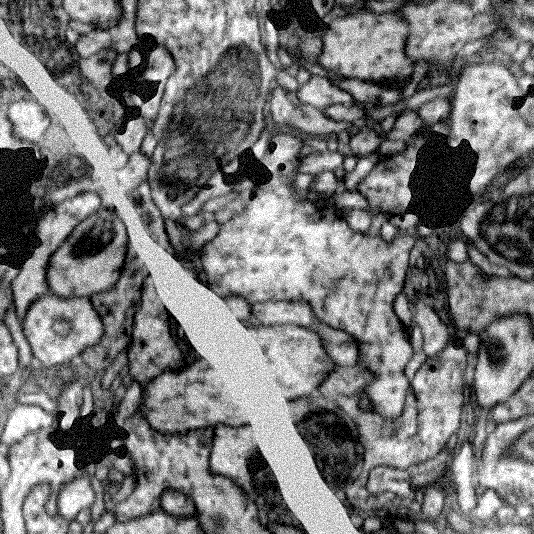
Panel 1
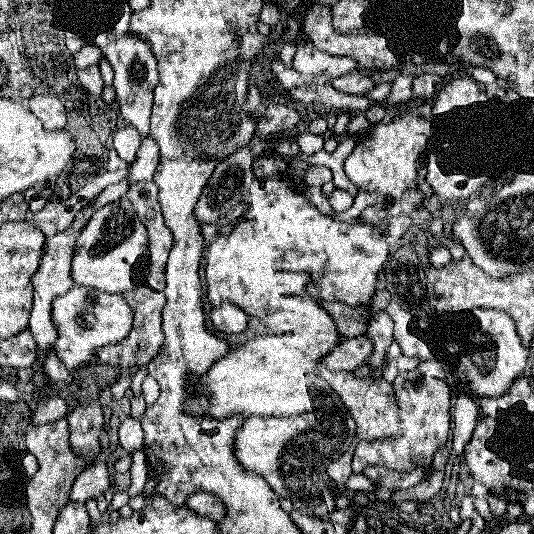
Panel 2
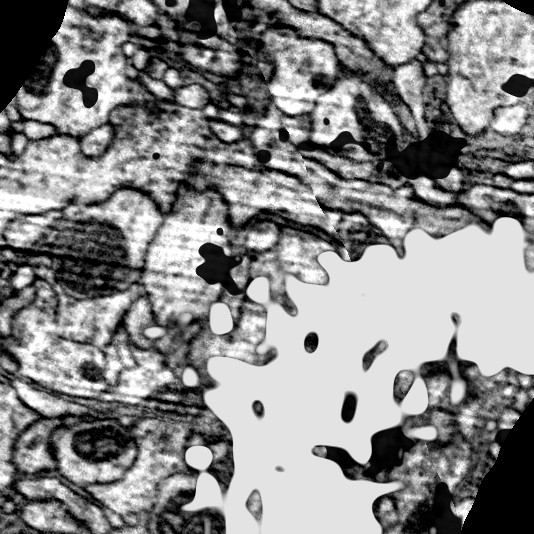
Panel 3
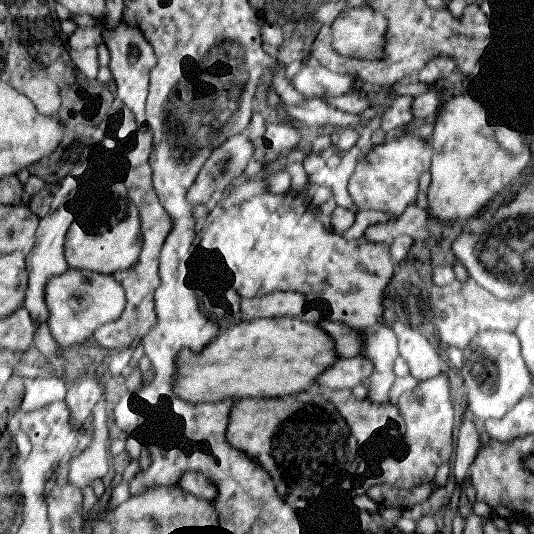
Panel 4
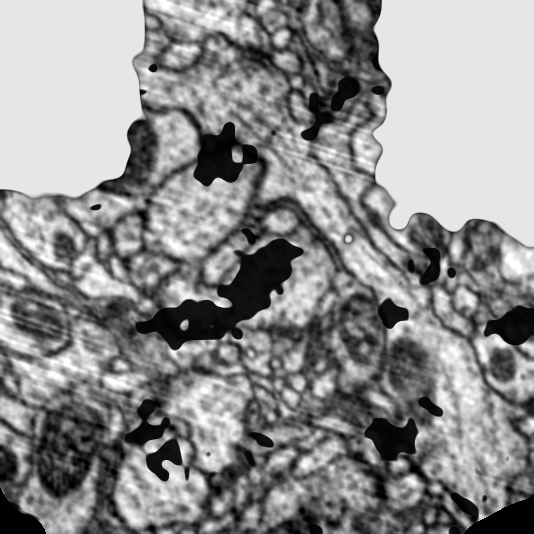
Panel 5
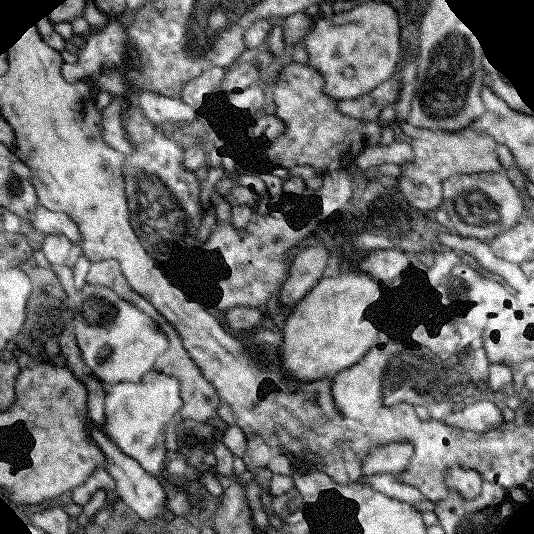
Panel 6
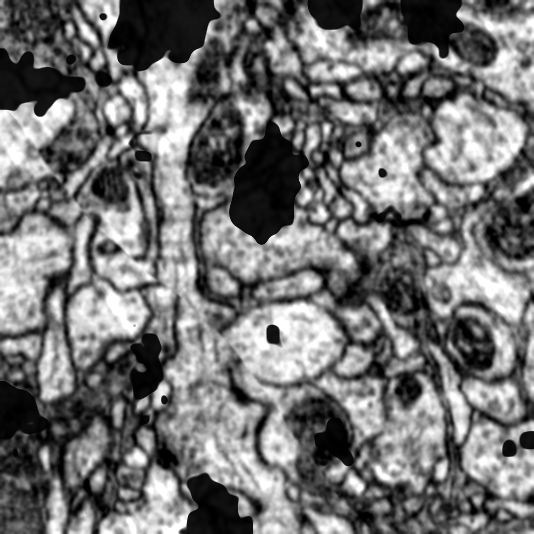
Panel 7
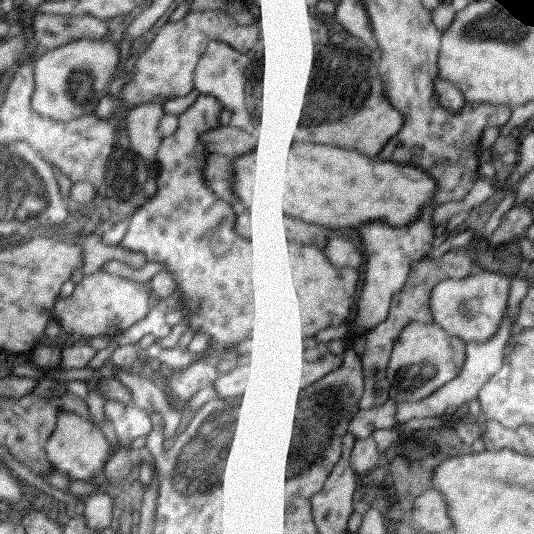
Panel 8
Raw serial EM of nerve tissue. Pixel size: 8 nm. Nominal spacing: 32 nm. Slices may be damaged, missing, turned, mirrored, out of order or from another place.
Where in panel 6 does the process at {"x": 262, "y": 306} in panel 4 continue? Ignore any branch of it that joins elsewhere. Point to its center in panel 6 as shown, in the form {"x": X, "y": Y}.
{"x": 310, "y": 266}

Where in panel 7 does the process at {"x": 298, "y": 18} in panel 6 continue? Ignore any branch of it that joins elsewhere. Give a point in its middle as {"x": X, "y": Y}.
{"x": 437, "y": 88}

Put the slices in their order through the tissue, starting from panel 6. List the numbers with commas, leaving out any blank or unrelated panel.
6, 7, 5, 3, 2, 4, 8, 1

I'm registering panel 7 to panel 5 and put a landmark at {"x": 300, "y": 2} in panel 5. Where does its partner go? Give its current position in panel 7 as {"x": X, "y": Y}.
{"x": 97, "y": 476}

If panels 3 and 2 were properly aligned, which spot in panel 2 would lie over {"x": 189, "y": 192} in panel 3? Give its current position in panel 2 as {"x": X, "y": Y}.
{"x": 221, "y": 402}

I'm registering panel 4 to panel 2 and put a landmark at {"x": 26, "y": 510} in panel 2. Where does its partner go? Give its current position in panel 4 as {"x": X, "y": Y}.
{"x": 22, "y": 491}

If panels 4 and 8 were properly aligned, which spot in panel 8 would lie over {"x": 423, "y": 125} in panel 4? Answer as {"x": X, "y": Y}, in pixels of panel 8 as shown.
{"x": 51, "y": 338}

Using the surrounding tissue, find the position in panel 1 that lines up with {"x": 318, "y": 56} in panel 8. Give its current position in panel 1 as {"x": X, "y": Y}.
{"x": 344, "y": 474}

